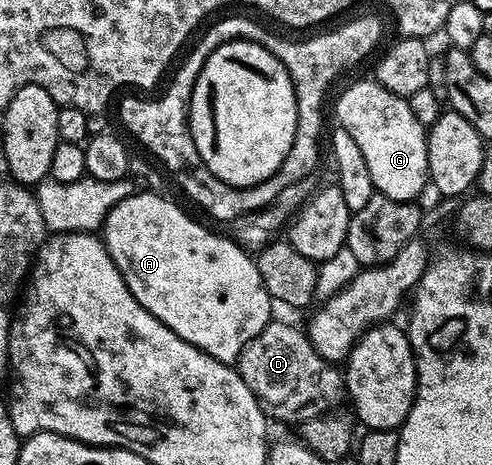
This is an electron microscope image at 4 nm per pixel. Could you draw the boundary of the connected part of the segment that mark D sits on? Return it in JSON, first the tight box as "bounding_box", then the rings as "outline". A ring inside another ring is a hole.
{"bounding_box":[235,319,346,420],"outline":[[[274,319],[252,342],[241,351],[241,357],[235,361],[235,367],[240,372],[243,382],[256,394],[261,401],[266,413],[277,420],[310,420],[316,416],[324,416],[338,407],[340,400],[346,399],[345,377],[342,369],[336,364],[330,364],[315,350],[309,341],[308,335],[301,332],[293,324],[284,324],[283,321]]]}

